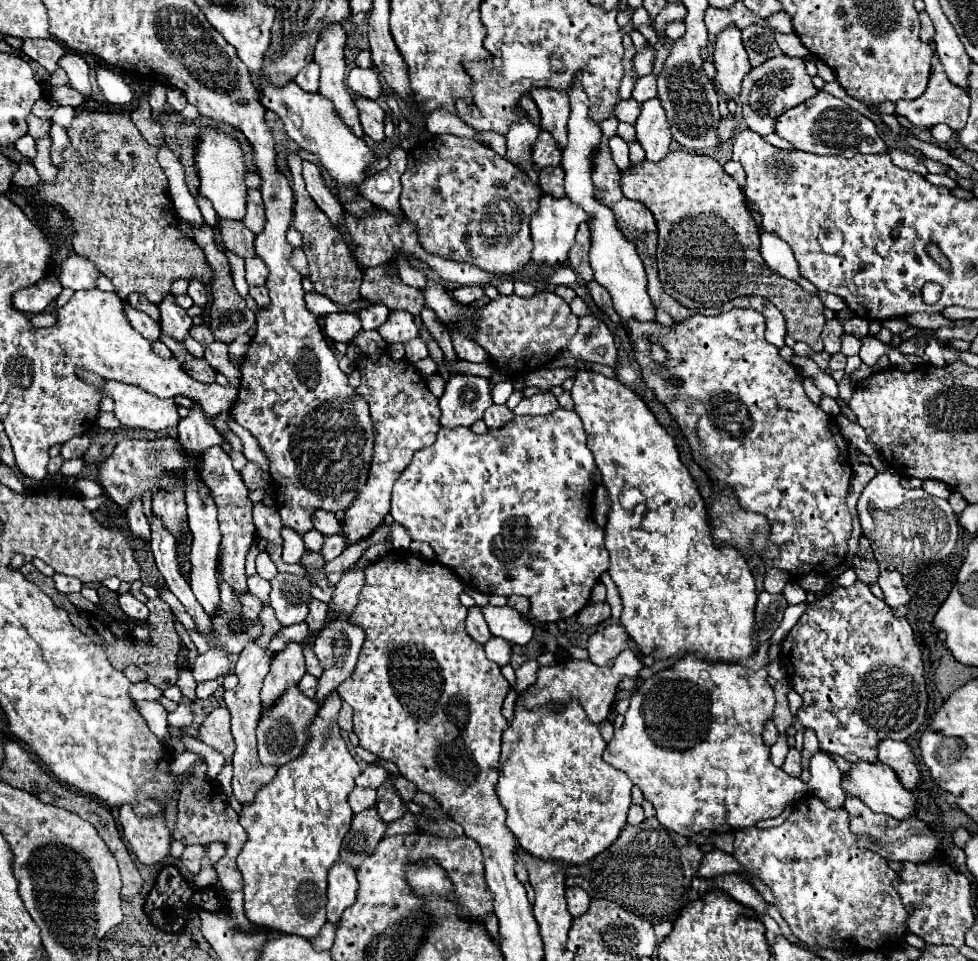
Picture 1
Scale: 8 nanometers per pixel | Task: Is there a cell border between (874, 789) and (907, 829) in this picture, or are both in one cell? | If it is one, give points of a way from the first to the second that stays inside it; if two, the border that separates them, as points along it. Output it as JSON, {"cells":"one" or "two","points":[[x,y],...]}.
{"cells":"two","points":[[845,793],[850,793],[853,797],[860,798],[866,806],[870,807],[872,812],[888,814],[888,816],[900,819],[901,821],[916,816]]}

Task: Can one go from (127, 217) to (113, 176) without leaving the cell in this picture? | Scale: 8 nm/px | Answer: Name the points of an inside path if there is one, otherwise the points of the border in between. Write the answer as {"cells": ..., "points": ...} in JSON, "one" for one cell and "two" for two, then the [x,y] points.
{"cells":"one","points":[[118,200]]}

